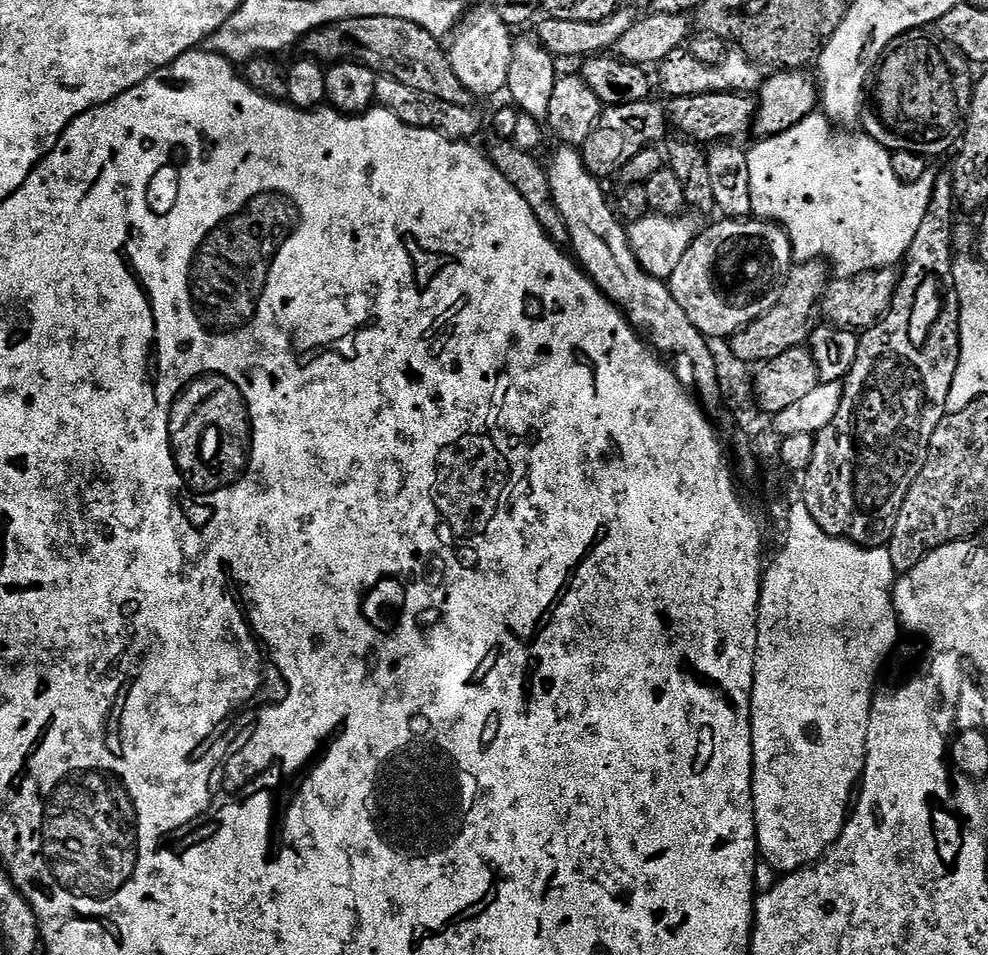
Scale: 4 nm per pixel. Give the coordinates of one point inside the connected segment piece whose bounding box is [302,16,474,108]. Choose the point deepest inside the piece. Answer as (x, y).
(392, 47)

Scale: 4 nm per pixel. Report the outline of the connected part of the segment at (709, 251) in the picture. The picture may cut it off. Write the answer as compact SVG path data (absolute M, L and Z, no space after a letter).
M745 218L719 221L708 229L701 231L694 238L690 250L682 254L682 262L674 269L674 274L667 280L669 290L674 294L674 302L682 306L682 311L690 322L705 338L724 336L730 338L735 332L741 332L750 322L762 318L778 302L784 285L784 277L793 263L792 243L790 238L776 226L766 226L759 218Z

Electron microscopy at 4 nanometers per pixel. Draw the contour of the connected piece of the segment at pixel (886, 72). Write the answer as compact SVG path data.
M913 30L905 36L899 36L884 53L874 72L870 103L862 120L863 123L868 123L866 135L874 138L874 142L878 142L889 152L912 151L917 156L932 158L943 152L951 153L964 138L966 101L970 96L970 64L953 44L939 35L927 36L926 33L924 30Z

